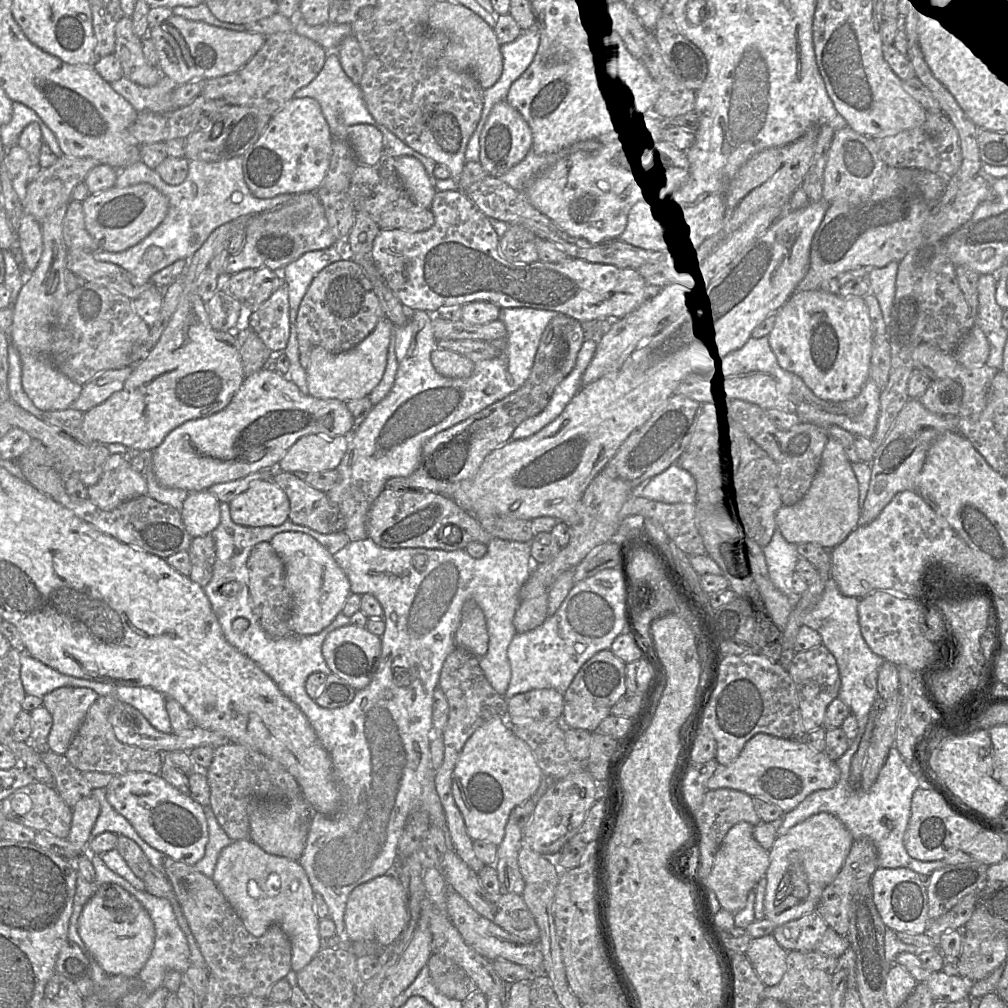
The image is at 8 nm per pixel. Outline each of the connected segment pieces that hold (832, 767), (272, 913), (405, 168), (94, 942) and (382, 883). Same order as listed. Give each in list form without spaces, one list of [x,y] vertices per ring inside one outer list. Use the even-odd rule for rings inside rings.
[[[758,733],[748,740],[739,756],[728,766],[719,766],[707,782],[708,790],[729,788],[760,797],[775,804],[783,812],[788,813],[801,803],[808,795],[820,790],[834,787],[840,778],[840,770],[835,761],[828,758],[825,752],[817,752],[810,748],[803,739],[784,739],[765,733]]]
[[[242,839],[222,849],[211,878],[252,936],[262,936],[273,924],[283,929],[292,946],[293,971],[302,970],[321,950],[315,894],[298,861],[269,854],[251,839]]]
[[[401,156],[396,159],[395,167],[411,198],[419,206],[430,209],[437,190],[422,163],[413,156]]]
[[[111,883],[101,885],[85,904],[78,920],[78,933],[107,975],[137,977],[155,942],[154,923],[146,909],[129,892]]]
[[[396,872],[376,877],[354,888],[347,900],[344,923],[346,937],[351,941],[372,941],[382,947],[393,943],[407,923],[406,895]]]

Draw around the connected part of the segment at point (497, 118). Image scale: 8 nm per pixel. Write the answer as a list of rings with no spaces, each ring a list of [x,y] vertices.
[[[506,100],[496,103],[480,135],[479,162],[488,175],[500,177],[531,151],[533,134],[529,124]]]

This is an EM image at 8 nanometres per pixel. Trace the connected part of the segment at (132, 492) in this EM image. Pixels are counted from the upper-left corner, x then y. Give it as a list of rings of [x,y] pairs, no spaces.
[[[110,454],[98,482],[88,487],[88,498],[100,509],[110,511],[121,503],[147,494],[147,481],[125,456]]]

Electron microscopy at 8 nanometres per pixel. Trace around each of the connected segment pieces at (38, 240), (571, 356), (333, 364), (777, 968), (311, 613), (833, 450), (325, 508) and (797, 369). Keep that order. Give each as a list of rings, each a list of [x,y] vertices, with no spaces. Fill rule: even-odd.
[[[24,213],[18,229],[18,247],[22,255],[23,270],[36,268],[43,251],[41,222],[34,216]]]
[[[558,314],[542,335],[530,376],[523,386],[468,419],[433,435],[423,445],[417,469],[409,476],[388,479],[386,487],[431,491],[451,496],[461,482],[476,475],[492,451],[512,439],[514,431],[522,422],[546,408],[556,387],[574,369],[585,340],[585,330],[580,321]]]
[[[385,315],[374,330],[352,349],[333,353],[321,346],[312,347],[307,369],[309,395],[320,399],[338,399],[344,402],[368,396],[383,377],[387,365],[392,322]]]
[[[773,934],[752,939],[746,955],[765,986],[774,986],[781,981],[787,969],[788,951],[777,942]]]
[[[285,531],[270,541],[285,564],[287,585],[292,596],[292,623],[295,635],[317,634],[342,612],[351,594],[350,581],[333,555],[311,535]]]
[[[829,437],[822,454],[819,470],[804,497],[795,504],[783,505],[776,514],[776,524],[789,543],[815,542],[827,549],[841,544],[858,526],[859,482],[844,447],[837,439]]]
[[[273,470],[272,480],[290,501],[289,520],[322,534],[343,532],[344,517],[327,493],[310,486],[293,472]]]
[[[821,288],[796,291],[779,309],[768,338],[781,367],[801,376],[824,400],[854,398],[871,374],[876,336],[864,296],[830,293]]]

